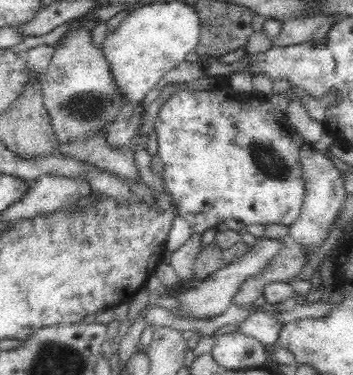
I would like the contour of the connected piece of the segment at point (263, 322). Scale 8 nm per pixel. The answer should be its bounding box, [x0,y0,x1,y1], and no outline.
[223,309,283,345]

